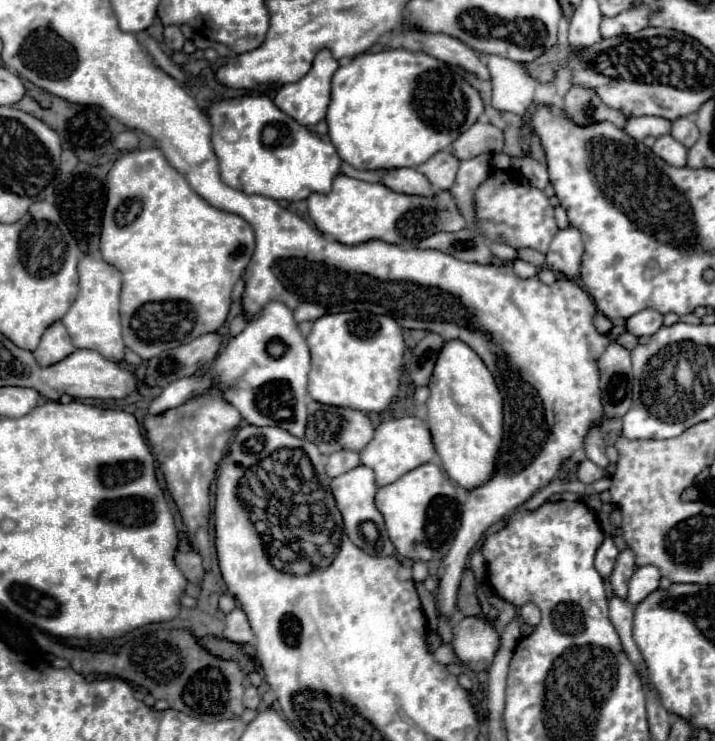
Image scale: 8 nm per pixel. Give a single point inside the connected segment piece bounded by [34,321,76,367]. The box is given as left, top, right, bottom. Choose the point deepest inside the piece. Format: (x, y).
(55, 344)

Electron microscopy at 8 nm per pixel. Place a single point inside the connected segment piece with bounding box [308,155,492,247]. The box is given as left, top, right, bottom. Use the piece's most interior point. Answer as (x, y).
(354, 211)

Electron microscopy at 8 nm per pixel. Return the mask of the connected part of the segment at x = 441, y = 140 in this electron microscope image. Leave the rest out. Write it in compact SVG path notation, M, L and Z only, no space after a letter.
M388 49L380 53L362 53L351 60L342 59L332 77L330 105L326 113L328 137L334 143L338 157L354 169L400 169L418 167L434 153L452 145L470 125L478 121L484 103L478 91L454 73L446 63L407 49Z

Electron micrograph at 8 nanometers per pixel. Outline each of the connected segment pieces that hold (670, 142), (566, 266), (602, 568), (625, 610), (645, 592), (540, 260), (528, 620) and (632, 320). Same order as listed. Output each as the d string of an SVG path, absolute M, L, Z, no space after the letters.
M662 135L656 139L652 151L662 157L666 163L674 165L674 167L684 167L686 165L686 155L688 155L688 149L678 143L672 135Z
M566 227L560 229L552 239L550 251L546 253L546 265L568 279L574 279L580 273L582 253L584 253L584 245L580 231L574 227Z
M604 537L604 541L600 543L598 551L596 551L596 559L594 559L594 565L598 569L598 573L602 577L608 577L614 569L614 563L616 563L616 557L618 557L618 547L614 545L612 537Z
M612 595L608 599L608 609L610 609L610 621L612 621L616 633L620 635L620 641L622 641L622 647L624 647L626 655L636 665L636 669L646 671L644 659L642 659L634 639L632 639L632 613L634 613L634 607L626 599L622 599L618 595Z
M644 565L634 571L634 575L628 581L628 595L626 599L636 605L642 599L646 599L652 591L658 589L660 583L660 571L654 565Z
M520 249L518 257L524 259L524 261L528 261L528 263L532 263L532 265L536 265L536 267L544 265L544 255L538 253L538 251L534 251L534 249Z
M534 603L522 605L522 607L518 609L518 615L520 615L520 619L522 619L526 625L530 625L530 627L536 627L536 625L540 623L540 611L538 611L538 607L536 607Z
M644 309L626 319L626 329L628 329L628 333L632 333L636 337L650 337L662 327L662 321L664 321L664 317L658 311Z

